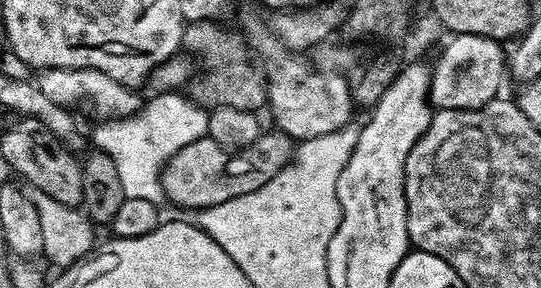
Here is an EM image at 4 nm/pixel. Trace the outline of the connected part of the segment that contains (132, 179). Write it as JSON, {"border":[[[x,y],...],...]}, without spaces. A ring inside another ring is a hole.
{"border":[[[180,92],[159,93],[148,98],[141,112],[128,119],[103,121],[93,133],[93,141],[100,152],[111,155],[119,171],[119,183],[126,198],[147,199],[160,202],[161,173],[165,164],[183,147],[191,135],[205,135],[209,131],[209,113],[188,96]],[[150,100],[150,101],[149,101]]]}

